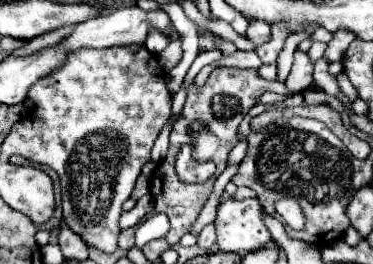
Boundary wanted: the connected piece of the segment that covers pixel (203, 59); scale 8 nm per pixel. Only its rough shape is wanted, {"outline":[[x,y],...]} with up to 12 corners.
{"outline":[[217,49],[201,53],[187,71],[185,85],[189,87],[195,75],[209,63],[223,59]]}

